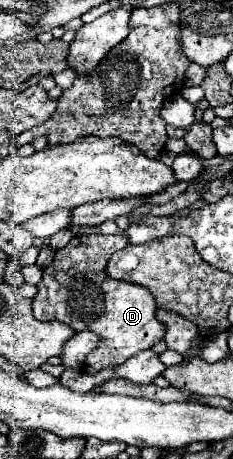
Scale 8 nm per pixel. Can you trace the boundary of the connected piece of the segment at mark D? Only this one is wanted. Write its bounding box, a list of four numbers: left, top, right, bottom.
[33,235,163,375]

